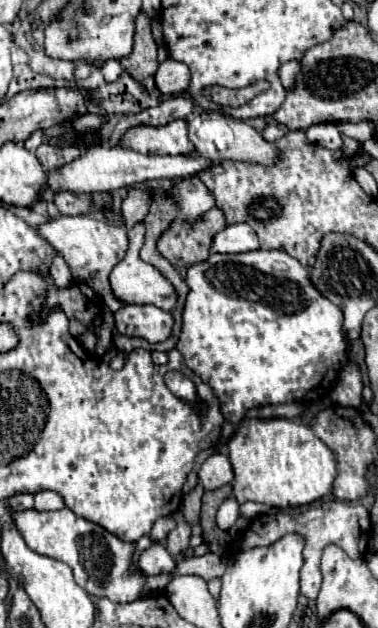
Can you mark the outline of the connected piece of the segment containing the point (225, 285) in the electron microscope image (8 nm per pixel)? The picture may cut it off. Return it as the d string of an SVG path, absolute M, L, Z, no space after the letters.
M247 251L247 253L233 253L233 255L219 255L219 253L211 253L209 259L191 265L185 277L187 285L189 285L189 297L185 301L185 311L183 311L183 331L177 343L177 351L183 355L185 363L189 365L189 369L193 369L205 383L209 383L215 391L215 395L219 397L221 403L221 413L233 423L237 425L237 421L241 421L241 417L245 417L245 413L253 407L261 407L261 405L277 405L277 403L299 403L299 401L313 401L319 399L323 395L327 395L341 371L341 367L347 363L347 339L343 335L343 313L341 309L337 309L337 305L333 305L329 299L321 297L317 293L317 289L313 289L311 281L309 281L309 273L307 269L291 255L287 255L285 251Z

